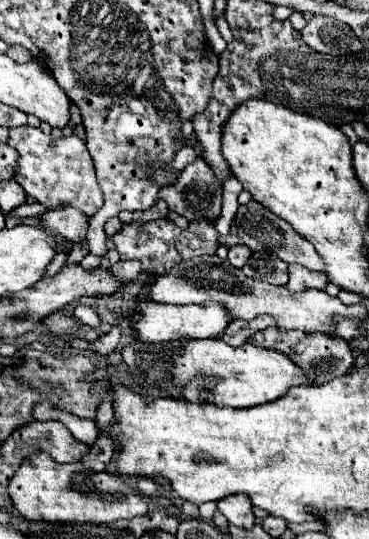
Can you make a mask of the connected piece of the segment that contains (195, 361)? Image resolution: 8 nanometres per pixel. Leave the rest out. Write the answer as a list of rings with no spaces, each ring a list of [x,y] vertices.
[[[194,339],[182,345],[180,353],[174,353],[170,359],[172,367],[172,383],[174,385],[186,385],[196,373],[206,375],[206,385],[212,393],[212,399],[216,405],[228,405],[228,407],[254,407],[262,403],[270,403],[286,395],[290,387],[296,385],[308,385],[310,377],[306,371],[298,369],[288,355],[282,355],[280,351],[268,351],[264,347],[254,345],[242,345],[242,347],[230,347],[222,339]]]

